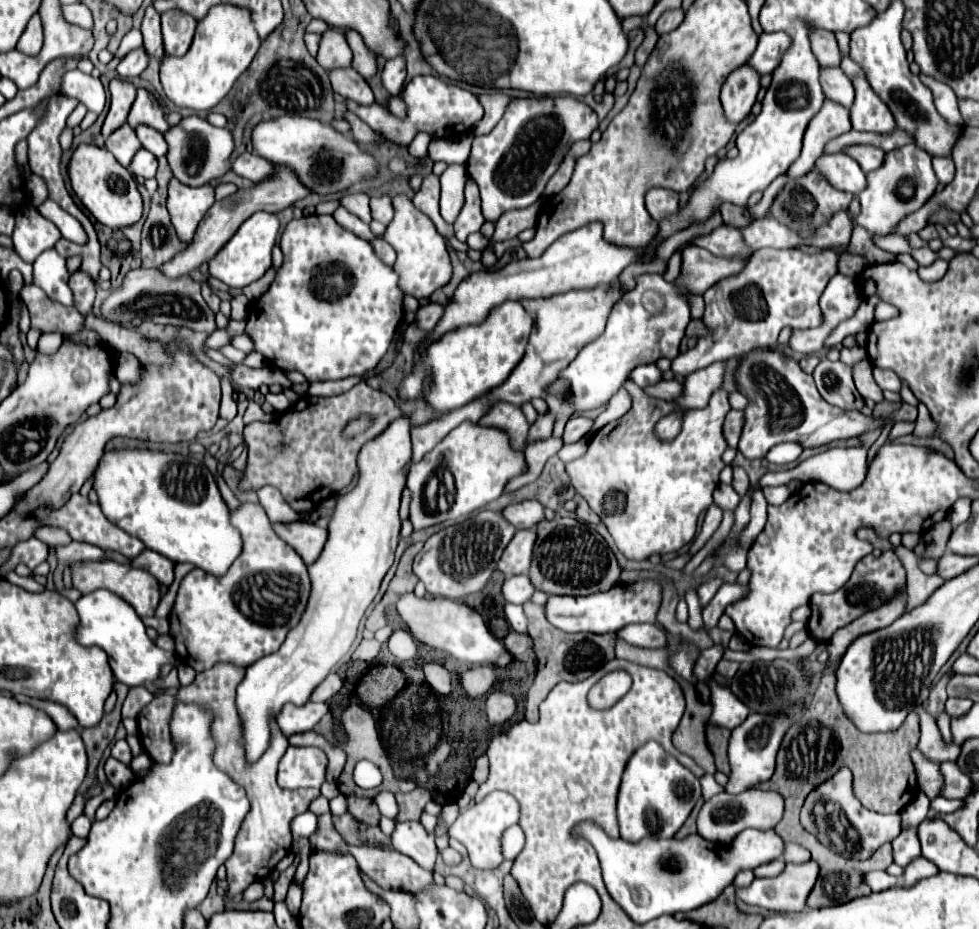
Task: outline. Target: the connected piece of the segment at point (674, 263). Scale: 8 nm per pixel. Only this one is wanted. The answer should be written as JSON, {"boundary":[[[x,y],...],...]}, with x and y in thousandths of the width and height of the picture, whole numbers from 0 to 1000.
{"boundary":[[[694,268],[682,281],[680,296],[678,296],[678,300],[680,300],[680,302],[687,304],[693,298],[696,288],[696,282],[696,268]]]}

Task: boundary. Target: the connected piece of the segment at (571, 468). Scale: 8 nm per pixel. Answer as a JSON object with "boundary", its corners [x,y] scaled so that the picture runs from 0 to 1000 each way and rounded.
{"boundary":[[[639,410],[637,419],[646,427],[644,442],[635,447],[631,453],[617,457],[603,473],[601,485],[592,494],[580,498],[578,507],[584,516],[588,531],[592,531],[601,539],[605,550],[613,554],[623,576],[627,578],[631,591],[641,602],[660,602],[666,595],[693,593],[709,580],[713,554],[727,544],[727,531],[733,524],[733,511],[740,505],[737,488],[742,485],[744,477],[737,468],[737,455],[742,451],[742,445],[746,442],[746,434],[744,423],[740,419],[733,419],[719,440],[699,442],[697,464],[691,473],[676,475],[670,470],[668,460],[676,449],[688,445],[691,436],[686,432],[672,432],[668,427],[660,427],[658,419],[646,414],[646,410]]]}

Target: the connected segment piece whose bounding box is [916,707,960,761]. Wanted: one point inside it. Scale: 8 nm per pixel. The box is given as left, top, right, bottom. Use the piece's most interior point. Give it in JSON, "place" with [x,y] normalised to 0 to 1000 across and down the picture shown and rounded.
{"place":[950,801]}

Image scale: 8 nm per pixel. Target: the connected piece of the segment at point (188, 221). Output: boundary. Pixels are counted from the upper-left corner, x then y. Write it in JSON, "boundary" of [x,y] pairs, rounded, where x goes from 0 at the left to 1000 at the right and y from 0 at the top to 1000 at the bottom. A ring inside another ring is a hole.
{"boundary":[[[180,191],[172,197],[172,227],[176,234],[176,242],[186,259],[194,262],[198,249],[212,225],[219,221],[219,201],[192,201],[186,199]]]}

